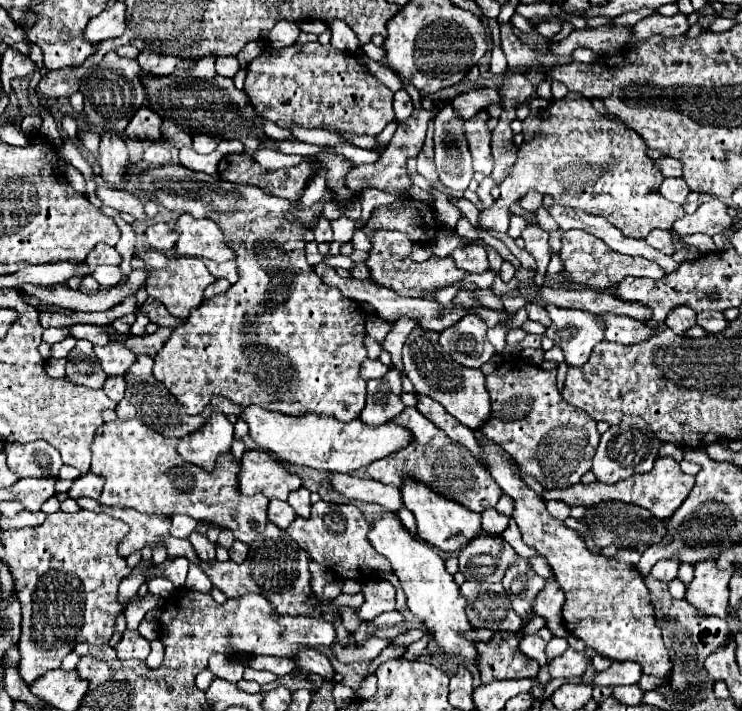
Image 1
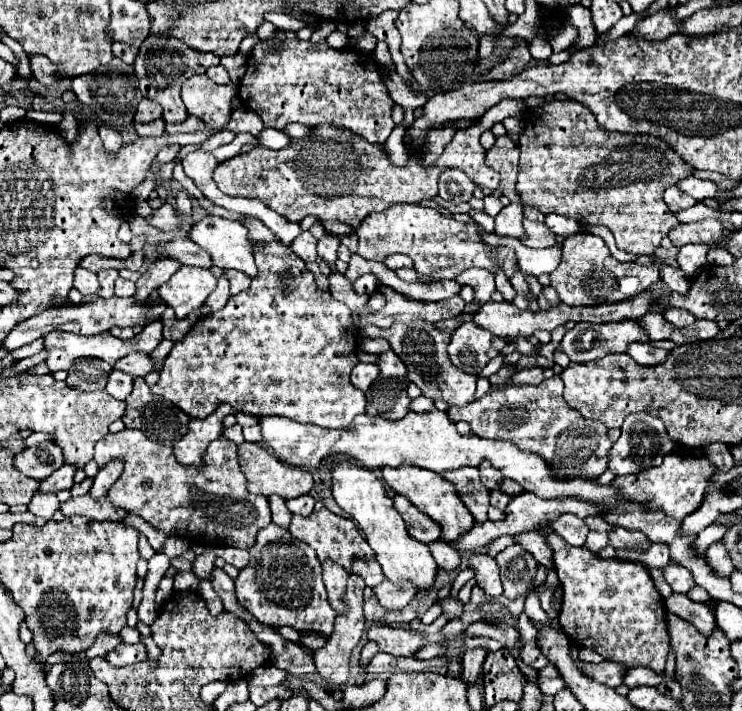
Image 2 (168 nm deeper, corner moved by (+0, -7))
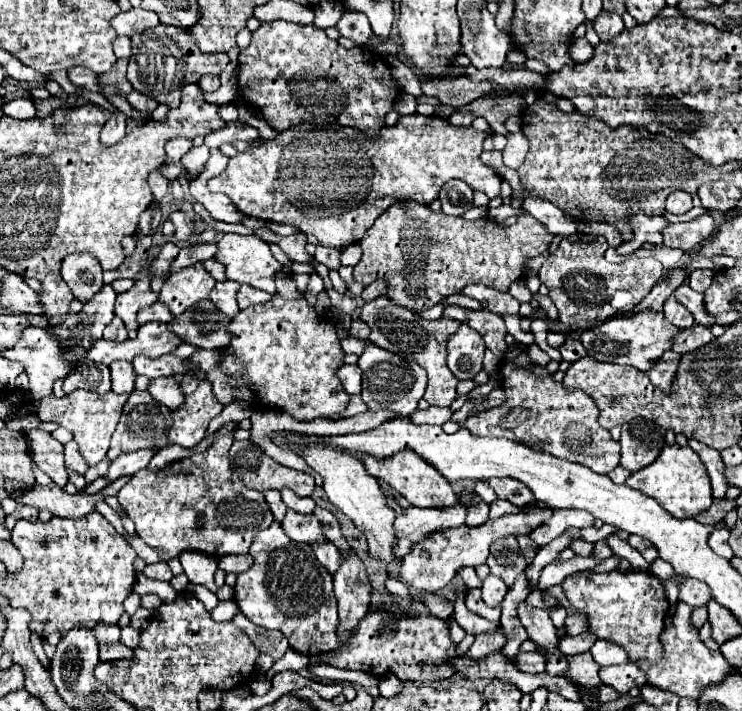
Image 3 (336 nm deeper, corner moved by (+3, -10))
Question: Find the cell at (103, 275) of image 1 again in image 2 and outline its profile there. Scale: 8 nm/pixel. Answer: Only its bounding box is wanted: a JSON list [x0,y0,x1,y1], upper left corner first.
[114,277,136,297]

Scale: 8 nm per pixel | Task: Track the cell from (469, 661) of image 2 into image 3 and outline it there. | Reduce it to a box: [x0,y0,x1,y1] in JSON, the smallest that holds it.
[467,624,507,660]

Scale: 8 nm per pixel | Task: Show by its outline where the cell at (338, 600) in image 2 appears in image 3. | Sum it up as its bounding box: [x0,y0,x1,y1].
[311,542,341,572]

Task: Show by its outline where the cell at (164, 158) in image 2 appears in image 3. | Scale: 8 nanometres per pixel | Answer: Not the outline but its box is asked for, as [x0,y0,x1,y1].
[165,138,191,162]

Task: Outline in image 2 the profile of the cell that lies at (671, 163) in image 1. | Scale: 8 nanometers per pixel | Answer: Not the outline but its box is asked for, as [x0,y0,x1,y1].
[676,175,718,201]

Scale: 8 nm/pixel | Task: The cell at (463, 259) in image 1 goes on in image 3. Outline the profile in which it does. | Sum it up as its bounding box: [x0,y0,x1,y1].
[359,296,461,406]

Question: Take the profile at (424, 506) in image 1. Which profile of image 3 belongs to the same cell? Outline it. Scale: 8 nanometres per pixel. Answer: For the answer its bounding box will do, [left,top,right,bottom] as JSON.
[361,450,457,508]

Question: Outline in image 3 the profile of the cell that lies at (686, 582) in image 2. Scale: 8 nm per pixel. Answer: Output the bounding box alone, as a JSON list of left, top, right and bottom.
[679,578,713,608]

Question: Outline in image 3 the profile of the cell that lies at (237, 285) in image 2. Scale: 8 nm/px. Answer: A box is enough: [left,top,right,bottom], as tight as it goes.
[237,286,271,310]

